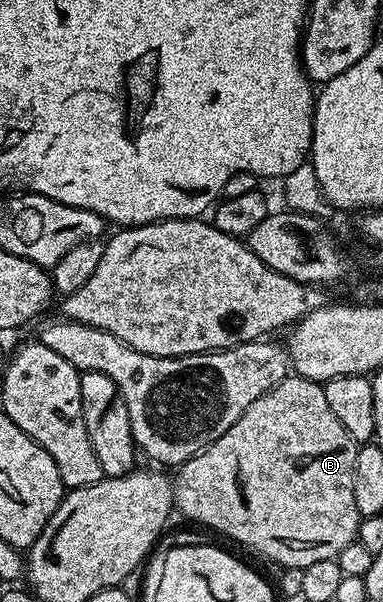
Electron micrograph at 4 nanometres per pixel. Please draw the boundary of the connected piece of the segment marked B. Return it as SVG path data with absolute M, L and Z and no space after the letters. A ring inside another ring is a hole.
M288 376L284 382L278 382L269 392L265 392L245 412L238 420L232 424L216 442L209 444L200 454L194 454L188 462L182 463L174 471L173 489L175 491L174 509L179 510L187 518L192 518L200 527L208 526L211 530L216 530L219 534L224 534L227 538L232 538L235 542L240 542L243 546L248 546L251 550L256 550L259 554L264 554L267 558L272 558L275 562L280 562L280 567L304 567L309 564L317 564L317 560L338 559L339 553L349 544L359 537L359 523L361 521L357 512L357 504L353 497L353 468L357 464L357 452L359 446L345 432L341 425L341 420L337 420L337 415L333 413L333 408L329 408L329 400L325 400L325 392L322 385L308 378L298 376Z

